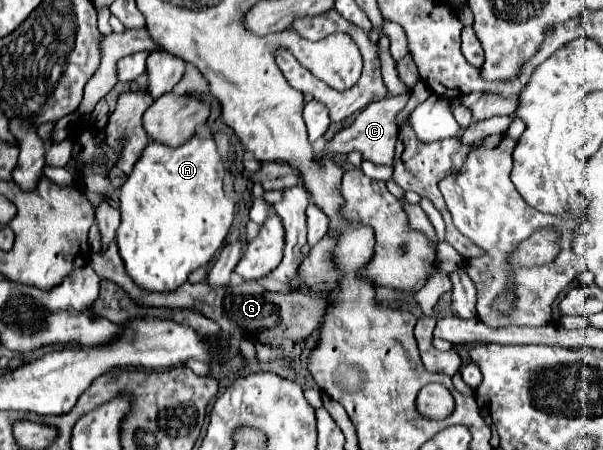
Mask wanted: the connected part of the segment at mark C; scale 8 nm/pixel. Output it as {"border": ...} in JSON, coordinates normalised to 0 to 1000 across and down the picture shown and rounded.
{"border":[[[665,209],[665,213],[642,213],[638,222],[619,227],[615,236],[609,236],[589,267],[585,276],[579,276],[575,284],[569,284],[566,293],[559,293],[549,316],[539,320],[536,338],[546,342],[579,342],[579,338],[599,338],[605,347],[605,356],[615,356],[622,364],[652,364],[652,324],[658,316],[658,280],[655,280],[655,258],[662,244],[668,244],[668,236],[675,231],[682,209]]]}

